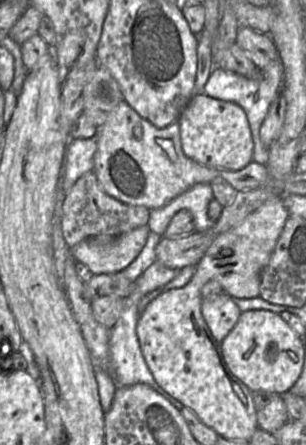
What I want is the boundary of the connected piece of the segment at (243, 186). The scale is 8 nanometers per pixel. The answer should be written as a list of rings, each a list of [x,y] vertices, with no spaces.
[[[125,100],[109,115],[106,122],[98,127],[97,151],[94,155],[94,173],[101,188],[115,199],[130,205],[145,206],[148,209],[161,208],[178,195],[199,183],[210,183],[221,177],[238,192],[254,190],[271,183],[266,165],[252,161],[244,168],[231,171],[204,166],[188,158],[182,149],[178,121],[163,129],[158,129],[142,118]]]

